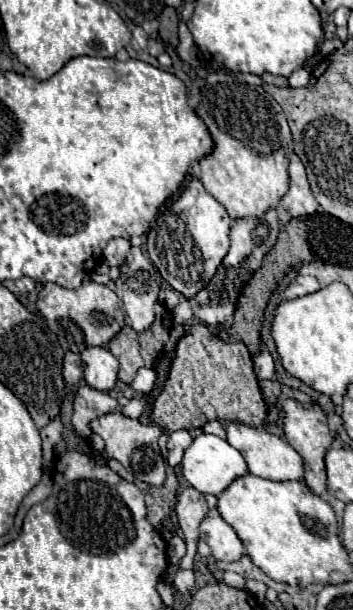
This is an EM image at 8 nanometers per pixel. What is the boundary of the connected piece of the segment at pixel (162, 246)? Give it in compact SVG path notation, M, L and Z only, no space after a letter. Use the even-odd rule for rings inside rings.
M190 178L176 202L168 202L160 208L148 232L148 254L162 278L178 290L182 296L192 298L208 286L216 274L222 258L228 252L230 216L222 204L212 198L198 178Z

